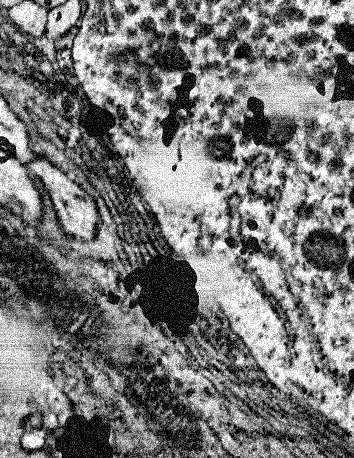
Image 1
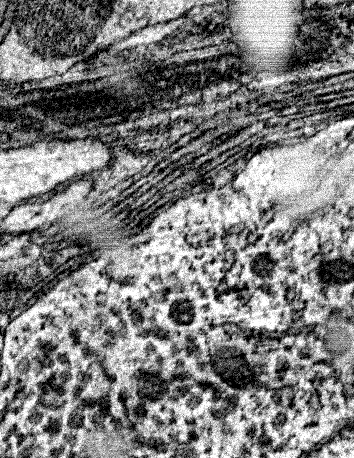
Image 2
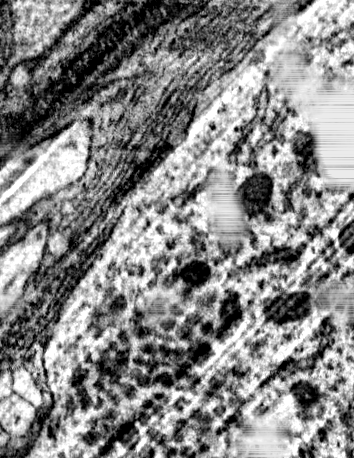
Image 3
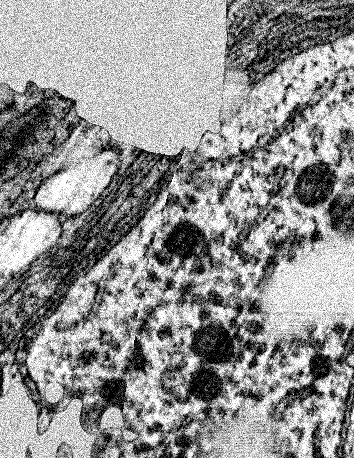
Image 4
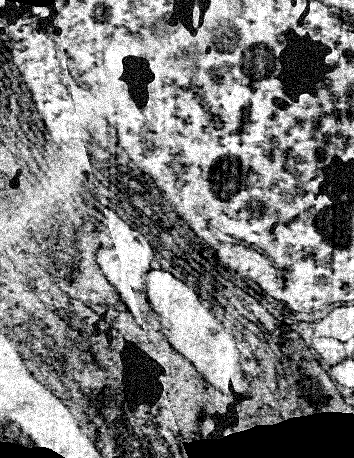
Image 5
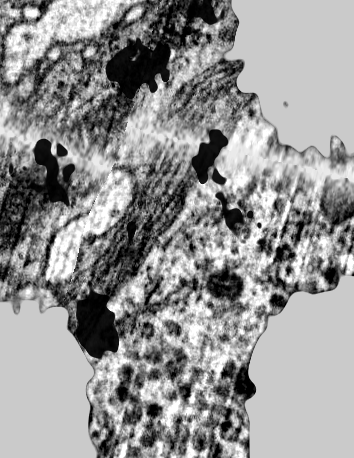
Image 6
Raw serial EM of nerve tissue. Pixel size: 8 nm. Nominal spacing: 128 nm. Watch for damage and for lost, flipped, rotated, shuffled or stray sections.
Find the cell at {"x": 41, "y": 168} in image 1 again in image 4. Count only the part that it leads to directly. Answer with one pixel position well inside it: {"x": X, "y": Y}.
{"x": 69, "y": 192}

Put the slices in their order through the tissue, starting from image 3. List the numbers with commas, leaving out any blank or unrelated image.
3, 2, 1, 6, 4, 5

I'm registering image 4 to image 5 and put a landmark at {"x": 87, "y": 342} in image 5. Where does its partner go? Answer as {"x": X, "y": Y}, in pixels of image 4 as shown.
{"x": 40, "y": 128}

